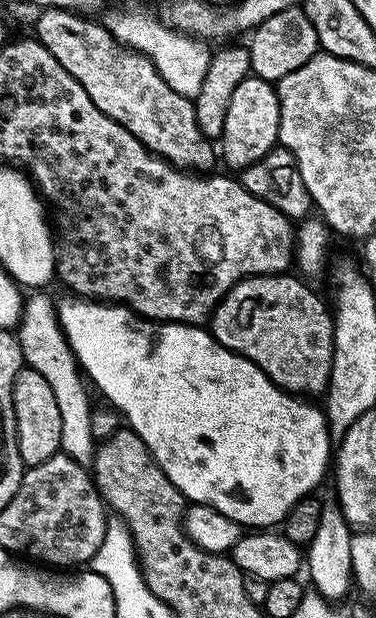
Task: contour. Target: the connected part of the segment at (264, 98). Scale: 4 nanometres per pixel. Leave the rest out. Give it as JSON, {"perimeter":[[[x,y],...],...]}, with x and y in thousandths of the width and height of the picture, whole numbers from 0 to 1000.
{"perimeter":[[[660,123],[630,136],[606,181],[596,194],[588,222],[588,256],[628,278],[670,269],[686,256],[699,256],[731,241],[742,227],[742,149],[702,126]]]}

